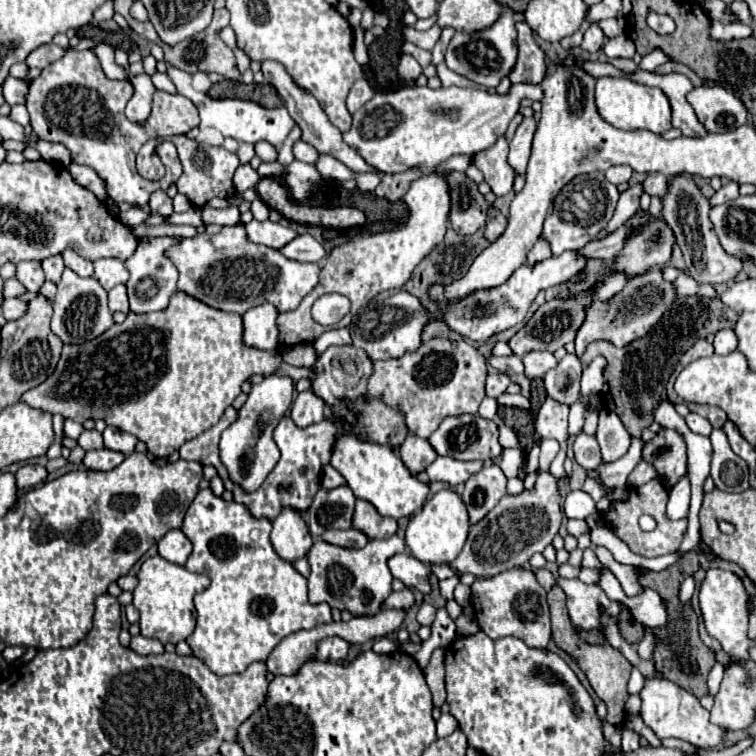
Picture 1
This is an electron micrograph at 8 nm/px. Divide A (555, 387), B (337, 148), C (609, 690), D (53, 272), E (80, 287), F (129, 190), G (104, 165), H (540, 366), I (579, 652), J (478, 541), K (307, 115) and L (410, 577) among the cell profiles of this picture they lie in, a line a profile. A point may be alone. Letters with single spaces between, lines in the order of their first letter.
A
B K
C I
D
E
F G
H
J
L

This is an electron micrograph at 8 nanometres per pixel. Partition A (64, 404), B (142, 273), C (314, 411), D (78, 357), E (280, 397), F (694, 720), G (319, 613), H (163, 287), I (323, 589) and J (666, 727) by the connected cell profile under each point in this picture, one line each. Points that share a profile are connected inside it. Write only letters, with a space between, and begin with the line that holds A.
A D
B H
C
E
F J
G
I

